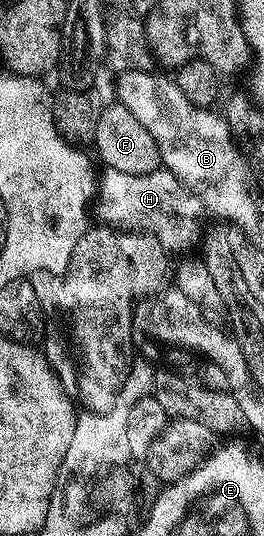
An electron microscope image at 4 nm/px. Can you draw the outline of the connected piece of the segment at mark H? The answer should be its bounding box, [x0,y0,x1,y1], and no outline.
[97,167,204,251]

